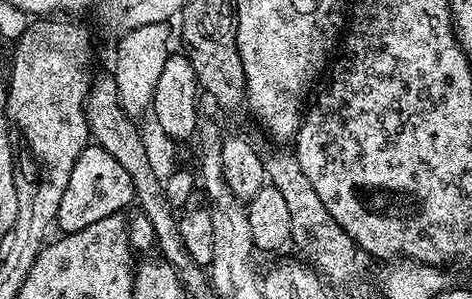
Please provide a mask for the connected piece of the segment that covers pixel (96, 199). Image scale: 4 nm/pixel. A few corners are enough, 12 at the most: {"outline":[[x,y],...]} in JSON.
{"outline":[[95,143],[76,159],[57,228],[75,233],[135,200],[117,159]]}

